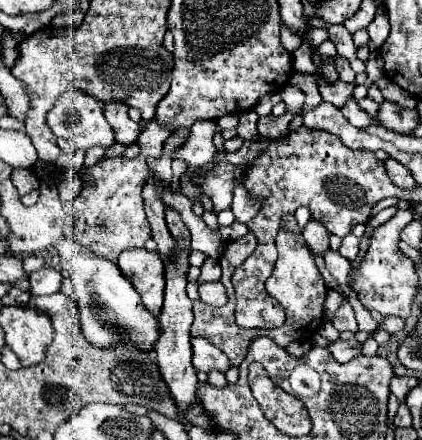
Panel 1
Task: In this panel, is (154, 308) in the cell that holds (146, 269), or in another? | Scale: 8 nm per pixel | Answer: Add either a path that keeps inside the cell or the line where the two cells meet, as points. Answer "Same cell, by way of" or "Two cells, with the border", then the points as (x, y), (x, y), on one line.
Same cell, by way of (156, 289)

